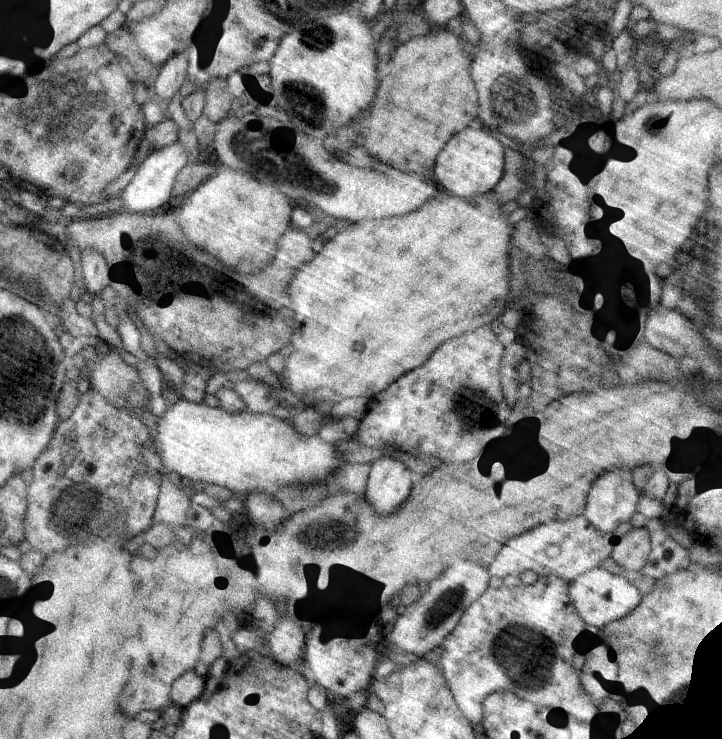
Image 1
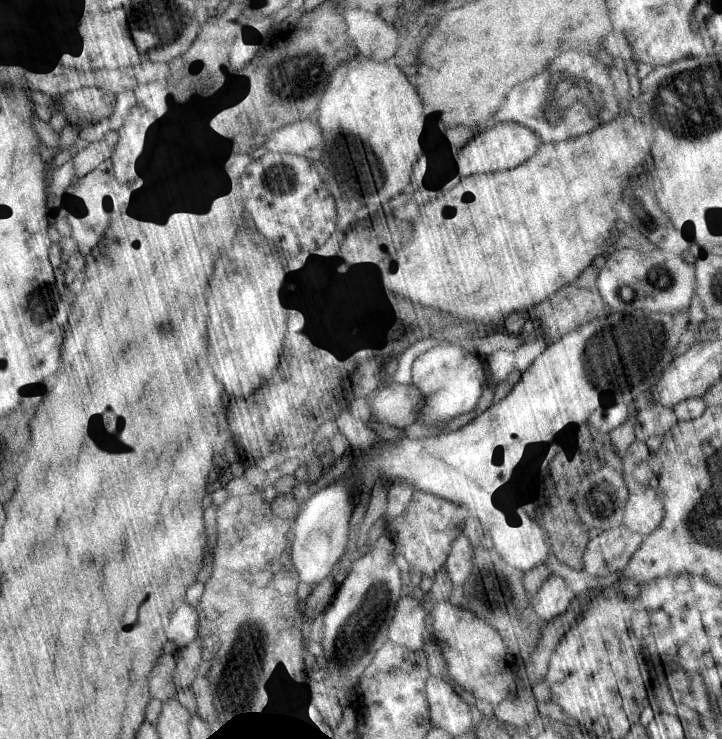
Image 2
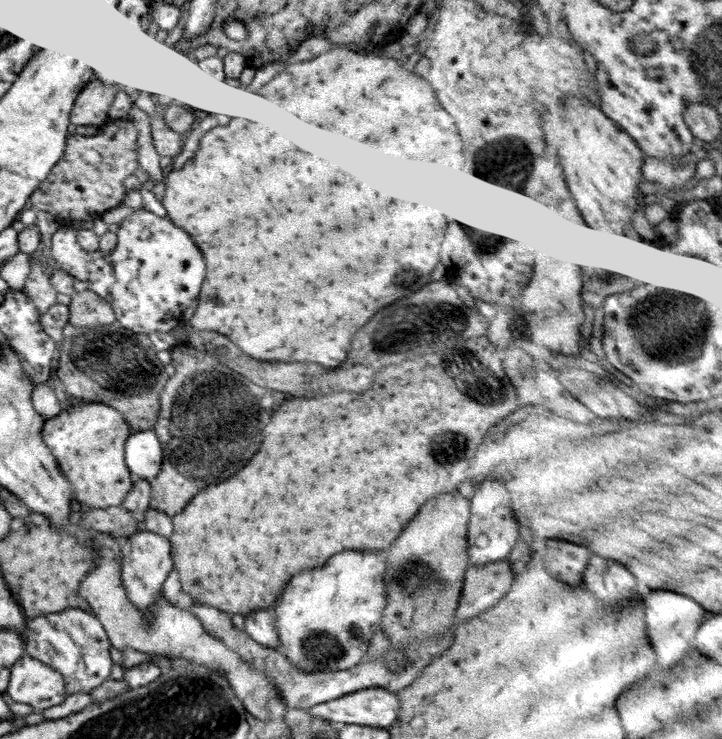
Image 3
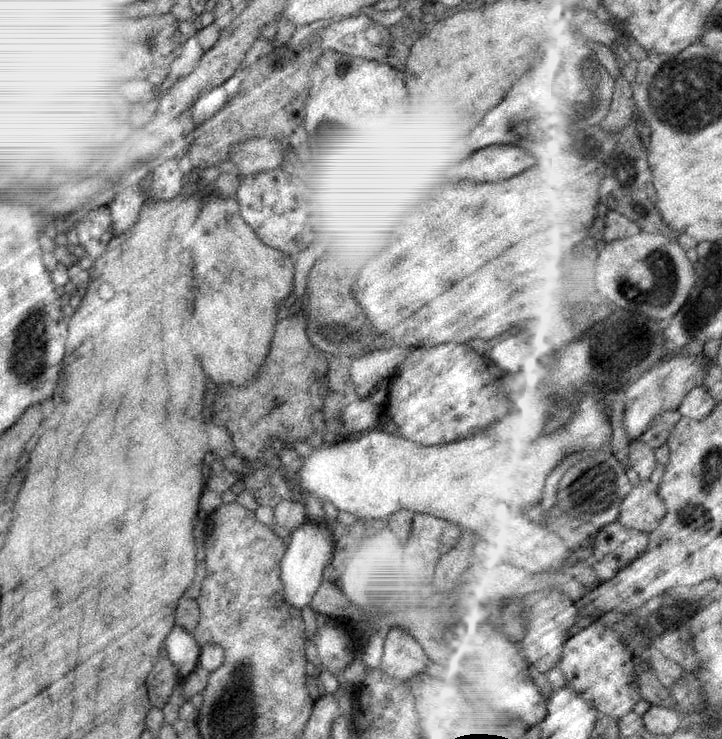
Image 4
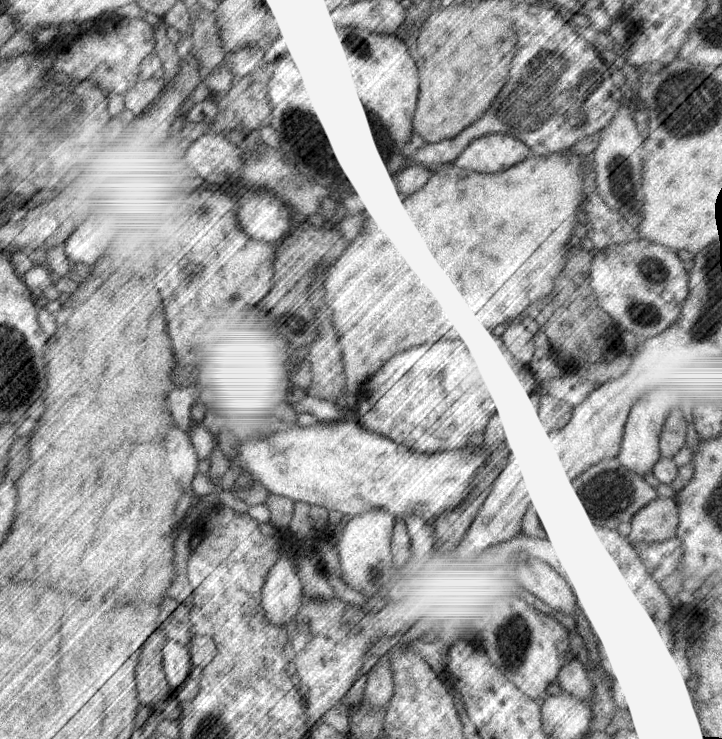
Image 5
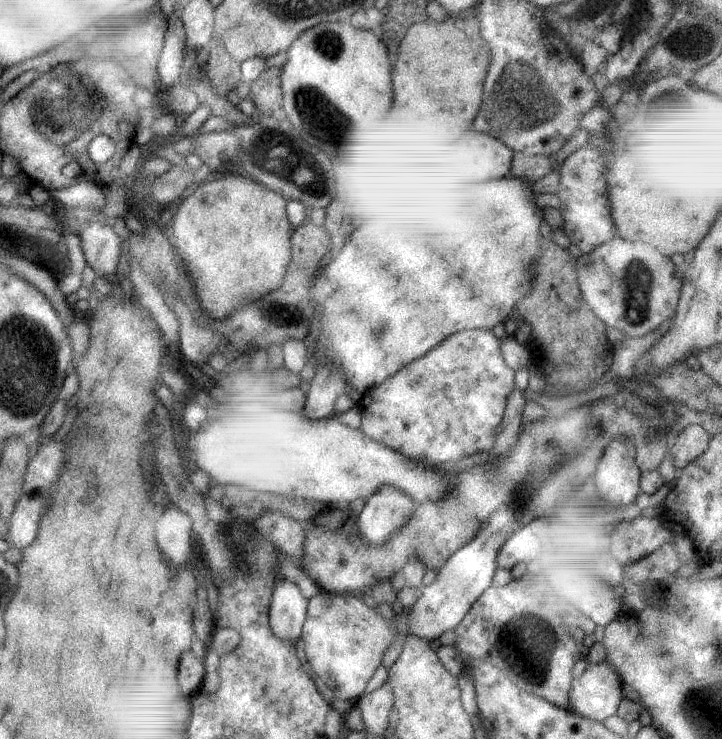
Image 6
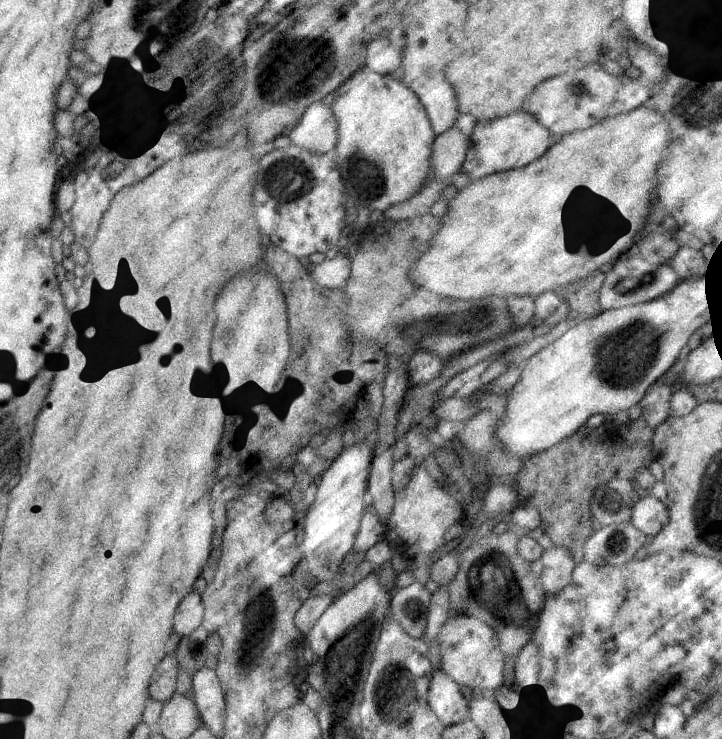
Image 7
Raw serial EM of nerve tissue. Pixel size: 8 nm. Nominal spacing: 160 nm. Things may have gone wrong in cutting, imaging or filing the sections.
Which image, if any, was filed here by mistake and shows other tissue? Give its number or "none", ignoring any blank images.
3

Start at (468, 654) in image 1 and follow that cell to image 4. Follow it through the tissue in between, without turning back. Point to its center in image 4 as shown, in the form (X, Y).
(549, 613)

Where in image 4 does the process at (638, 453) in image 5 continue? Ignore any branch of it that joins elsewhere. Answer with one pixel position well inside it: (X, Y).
(663, 389)

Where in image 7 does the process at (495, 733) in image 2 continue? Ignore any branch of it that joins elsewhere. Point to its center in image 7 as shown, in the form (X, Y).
(488, 716)

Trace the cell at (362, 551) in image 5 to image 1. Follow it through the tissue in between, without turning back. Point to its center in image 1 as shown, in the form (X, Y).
(388, 483)

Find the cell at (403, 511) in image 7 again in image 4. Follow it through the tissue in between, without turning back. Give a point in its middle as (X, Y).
(431, 537)

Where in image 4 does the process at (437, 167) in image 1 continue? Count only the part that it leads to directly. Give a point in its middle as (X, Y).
(495, 163)

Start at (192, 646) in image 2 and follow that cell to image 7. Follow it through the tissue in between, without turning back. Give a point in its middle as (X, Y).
(190, 654)

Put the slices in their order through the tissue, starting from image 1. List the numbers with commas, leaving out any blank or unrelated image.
1, 6, 5, 4, 2, 7

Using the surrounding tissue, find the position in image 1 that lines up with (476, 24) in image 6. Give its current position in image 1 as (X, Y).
(476, 24)

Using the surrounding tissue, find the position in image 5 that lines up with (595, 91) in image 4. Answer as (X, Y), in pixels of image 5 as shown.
(603, 97)

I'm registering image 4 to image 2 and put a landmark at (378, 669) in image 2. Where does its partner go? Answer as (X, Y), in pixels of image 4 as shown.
(377, 679)

